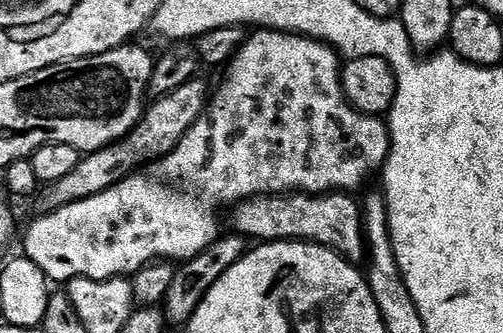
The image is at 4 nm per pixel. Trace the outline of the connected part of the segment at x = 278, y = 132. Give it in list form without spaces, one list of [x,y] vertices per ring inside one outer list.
[[[260,29],[259,31],[253,32],[256,33],[247,38],[245,40],[244,45],[238,52],[233,55],[232,60],[228,62],[226,68],[223,70],[224,73],[224,82],[220,85],[220,90],[215,90],[214,96],[211,98],[210,104],[204,114],[204,116],[200,117],[194,123],[194,127],[190,127],[190,131],[186,133],[186,135],[182,138],[182,140],[178,143],[178,147],[174,147],[174,151],[172,153],[167,153],[166,156],[161,157],[158,162],[158,168],[160,168],[160,177],[155,177],[154,174],[148,173],[152,171],[137,171],[132,174],[132,176],[127,177],[125,181],[120,181],[114,187],[110,187],[106,191],[102,191],[98,195],[94,195],[93,197],[87,197],[86,199],[82,199],[78,203],[70,203],[69,205],[63,205],[60,209],[52,209],[48,211],[48,214],[45,217],[40,218],[38,221],[34,222],[32,226],[29,227],[28,230],[23,230],[22,233],[22,241],[24,237],[24,249],[22,249],[23,256],[28,257],[34,264],[37,265],[47,276],[49,282],[56,283],[56,281],[61,281],[61,283],[67,283],[69,281],[73,281],[75,277],[85,277],[86,279],[94,279],[95,281],[109,281],[110,279],[114,279],[115,277],[123,277],[127,278],[129,275],[135,275],[138,270],[145,269],[147,265],[151,265],[153,263],[183,263],[189,261],[190,259],[194,259],[198,255],[202,255],[202,251],[206,251],[206,247],[210,247],[214,244],[214,242],[219,241],[222,236],[222,230],[220,230],[220,217],[216,212],[219,211],[223,205],[228,205],[227,207],[235,207],[240,204],[242,201],[251,201],[258,197],[267,197],[269,195],[283,195],[286,193],[310,193],[313,195],[323,195],[325,193],[346,193],[351,194],[353,191],[352,189],[356,189],[359,187],[363,181],[368,181],[371,179],[372,176],[379,174],[381,170],[383,170],[384,163],[388,159],[388,142],[390,140],[388,135],[388,127],[387,124],[379,117],[367,117],[364,113],[357,113],[355,109],[353,109],[352,105],[349,104],[348,100],[346,99],[346,95],[344,94],[344,88],[342,87],[342,83],[340,82],[340,74],[342,72],[342,58],[339,53],[336,52],[335,49],[332,48],[331,45],[324,44],[323,41],[315,41],[313,37],[302,37],[298,33],[279,33],[277,29]]]

